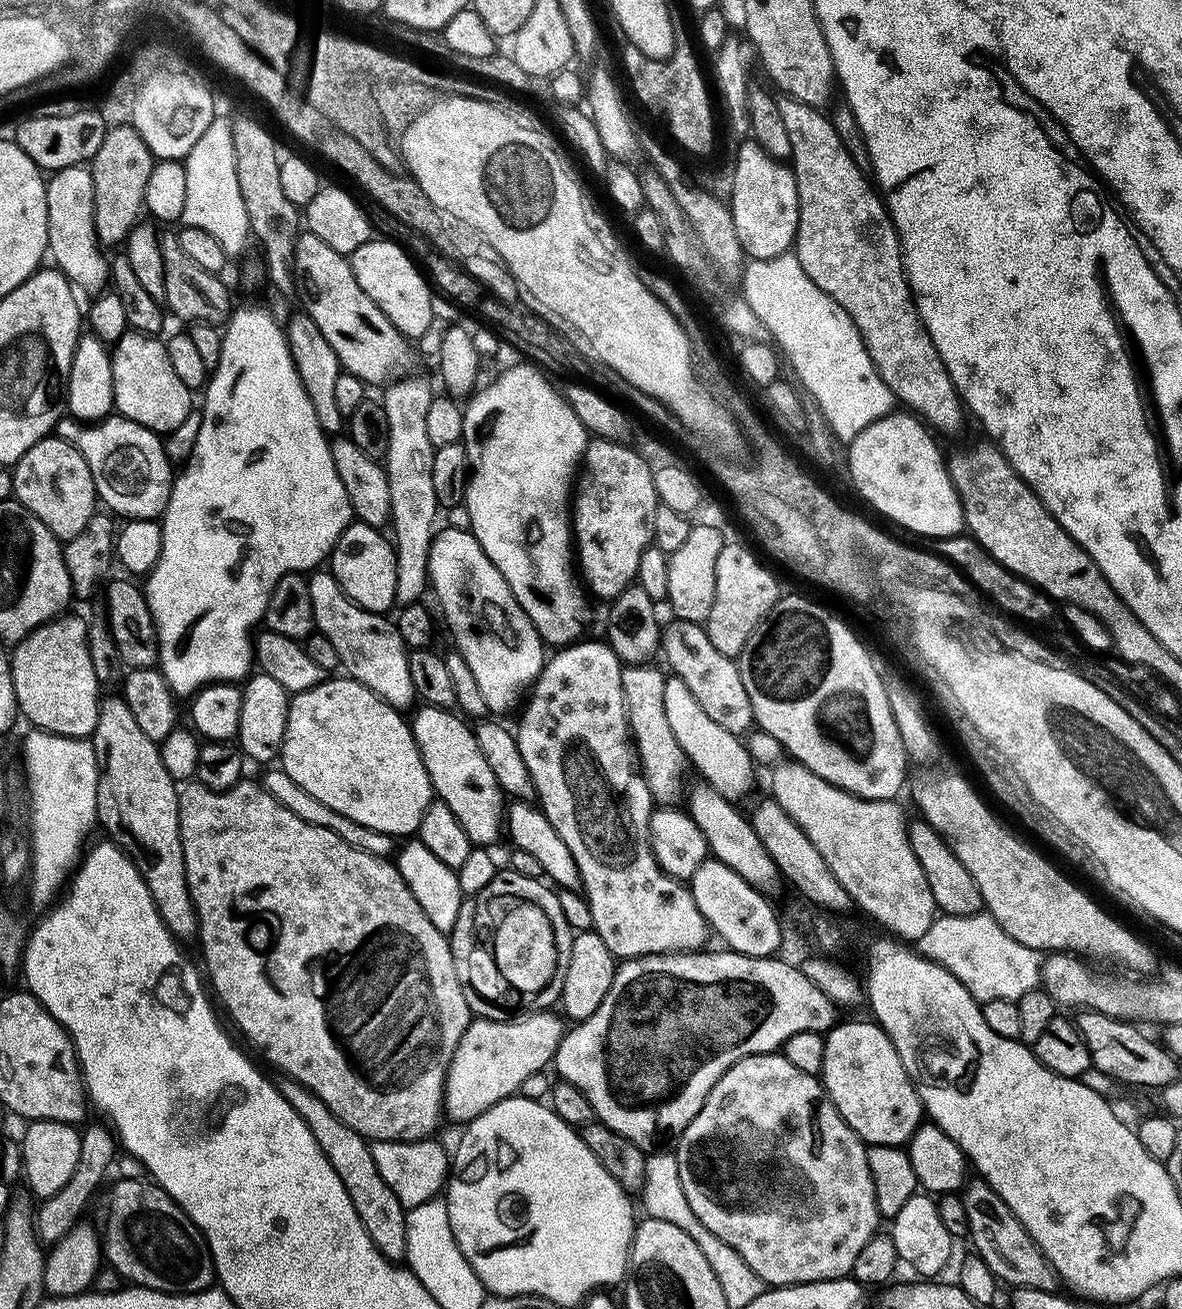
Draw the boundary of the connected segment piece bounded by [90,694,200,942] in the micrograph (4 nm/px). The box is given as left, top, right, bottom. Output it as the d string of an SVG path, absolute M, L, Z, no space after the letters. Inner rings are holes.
M116 694L103 701L100 705L100 713L98 714L98 730L90 738L92 749L96 751L98 758L98 766L100 767L100 781L98 782L98 806L96 807L96 819L99 827L104 827L104 832L109 836L111 843L115 847L122 849L123 852L134 862L136 871L142 874L142 878L146 882L146 886L150 888L150 894L154 898L154 902L160 911L160 917L166 922L166 926L172 931L173 936L181 942L187 942L188 939L195 937L200 930L200 920L196 917L196 907L192 901L190 894L190 886L186 878L186 854L182 850L182 830L180 829L180 788L176 777L170 774L170 770L166 770L164 765L164 753L161 745L155 744L147 734L142 731L142 726L138 726L138 718L134 718L134 710L130 710L130 706L125 702L123 695Z

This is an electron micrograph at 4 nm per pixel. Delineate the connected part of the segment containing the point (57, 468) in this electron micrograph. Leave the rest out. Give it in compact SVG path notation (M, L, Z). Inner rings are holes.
M60 436L48 437L32 447L12 473L15 499L39 518L61 542L73 540L88 528L98 508L98 497L90 466L73 444Z

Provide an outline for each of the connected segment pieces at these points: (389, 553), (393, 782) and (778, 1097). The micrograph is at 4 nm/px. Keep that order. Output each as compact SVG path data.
M359 522L352 523L336 543L336 549L330 557L330 571L338 586L342 586L342 590L359 608L388 614L391 608L397 607L400 560L396 557L393 541L389 537L387 540L384 535L379 528L371 528Z
M351 678L343 679L326 680L314 690L293 697L281 765L302 790L343 817L393 838L413 837L436 795L411 725L368 687Z
M784 1054L746 1056L737 1059L722 1082L714 1086L706 1106L702 1106L702 1114L690 1122L675 1145L674 1155L678 1162L678 1174L682 1174L682 1190L686 1190L686 1202L690 1202L690 1210L698 1214L698 1222L702 1222L710 1234L718 1234L726 1246L738 1250L746 1266L750 1266L750 1270L754 1270L754 1274L772 1288L792 1288L796 1284L817 1284L821 1280L851 1277L854 1262L858 1262L858 1254L862 1254L863 1248L881 1231L882 1217L868 1161L869 1145L860 1139L860 1135L844 1121L836 1108L825 1107L825 1112L816 1116L820 1112L820 1103L825 1103L825 1100L823 1083L817 1077L798 1070Z

